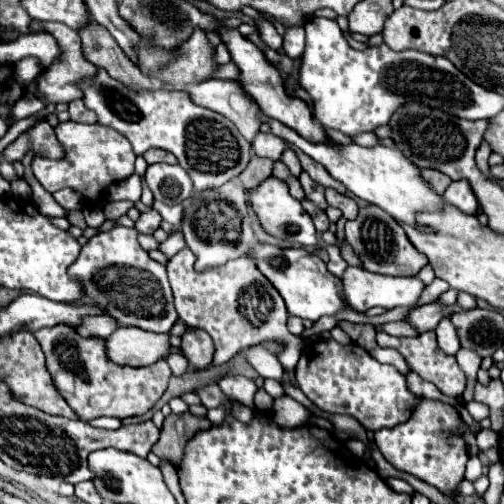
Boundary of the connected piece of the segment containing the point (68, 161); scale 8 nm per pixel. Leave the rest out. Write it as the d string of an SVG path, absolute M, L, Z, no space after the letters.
M60 122L54 128L58 142L64 148L64 156L60 160L48 160L48 158L34 158L32 160L32 172L36 180L48 190L56 192L62 188L72 188L78 194L82 194L84 202L102 202L106 196L106 188L114 182L126 180L134 172L134 152L130 148L130 142L114 132L112 128L100 126L100 124L78 124L78 122Z

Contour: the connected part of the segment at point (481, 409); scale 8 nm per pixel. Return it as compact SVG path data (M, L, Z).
M472 400L472 402L468 402L466 404L466 410L470 412L470 416L474 418L474 420L484 420L484 418L488 418L490 414L488 414L488 406L484 406L484 404L480 404L480 402L476 402L476 400Z

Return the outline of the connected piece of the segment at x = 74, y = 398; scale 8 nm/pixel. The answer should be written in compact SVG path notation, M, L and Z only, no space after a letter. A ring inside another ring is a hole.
M56 324L52 328L42 328L34 332L42 352L46 356L48 372L52 374L54 386L64 396L68 406L78 414L82 420L94 420L98 416L114 416L114 418L128 418L128 416L142 416L148 412L156 400L164 394L170 378L170 368L166 360L158 360L150 366L132 368L114 364L108 358L106 340L100 336L82 338L76 328L68 324Z

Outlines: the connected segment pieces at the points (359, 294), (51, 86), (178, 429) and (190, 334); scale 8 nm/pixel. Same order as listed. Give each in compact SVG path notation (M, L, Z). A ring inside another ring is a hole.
M354 266L346 268L346 272L342 274L342 282L344 282L346 302L356 312L366 312L372 306L382 306L386 310L398 306L416 306L426 288L426 284L418 276L382 276Z
M42 22L42 26L44 26L46 32L50 32L56 38L56 42L60 46L60 56L36 80L40 100L46 102L46 104L58 104L58 102L70 102L70 100L82 98L82 92L80 92L78 84L86 76L94 76L96 68L84 58L82 48L80 48L80 36L78 36L78 32L72 30L72 28L68 28L62 22Z
M190 412L170 414L170 416L164 418L158 444L154 444L152 452L160 458L170 460L172 464L178 464L178 460L182 458L182 448L184 448L186 440L194 432L206 430L208 426L210 426L210 420L206 416L200 418L200 416L194 416Z
M198 328L186 330L182 336L182 352L196 370L208 368L214 354L214 346L208 332L198 330Z

